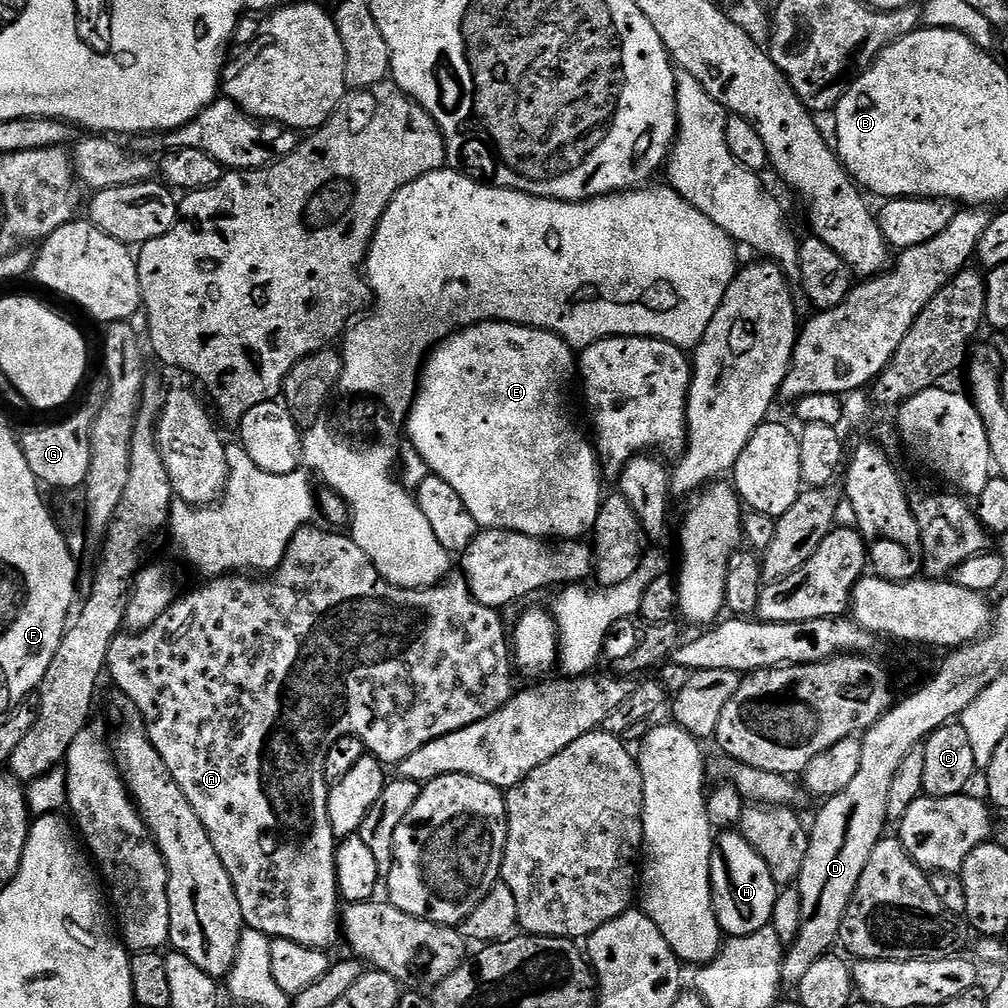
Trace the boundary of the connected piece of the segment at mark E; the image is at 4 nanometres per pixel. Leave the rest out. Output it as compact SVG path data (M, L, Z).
M486 320L482 324L473 324L470 328L457 331L443 344L432 349L425 359L420 373L420 382L416 389L416 400L408 413L406 429L411 447L422 454L429 473L452 487L462 500L466 510L470 510L477 529L493 528L521 532L527 536L541 538L559 538L560 540L579 540L587 537L596 525L602 503L600 480L602 465L597 457L593 441L580 433L576 420L568 416L568 387L574 380L574 369L578 364L577 353L561 336L548 332L545 328L527 328L525 324L506 324L502 320Z

